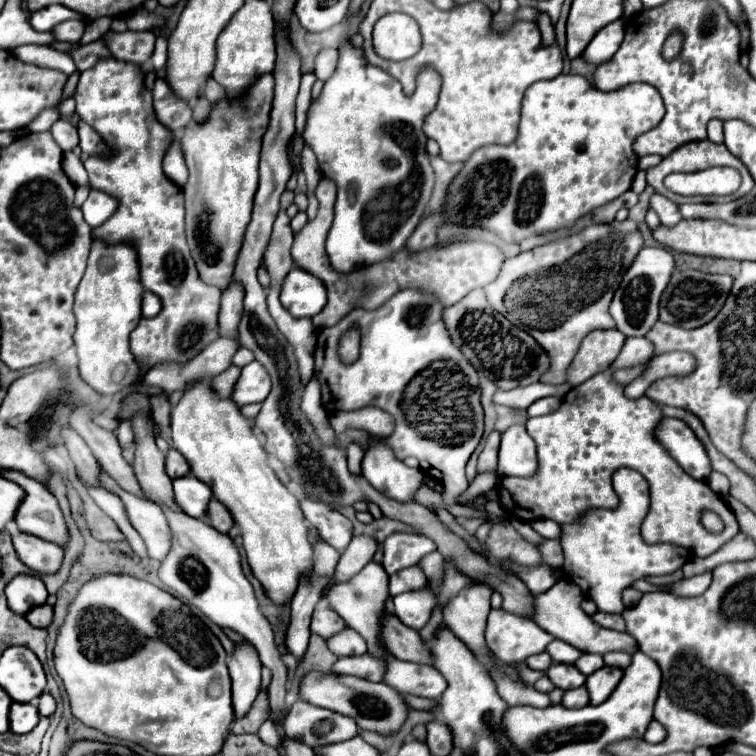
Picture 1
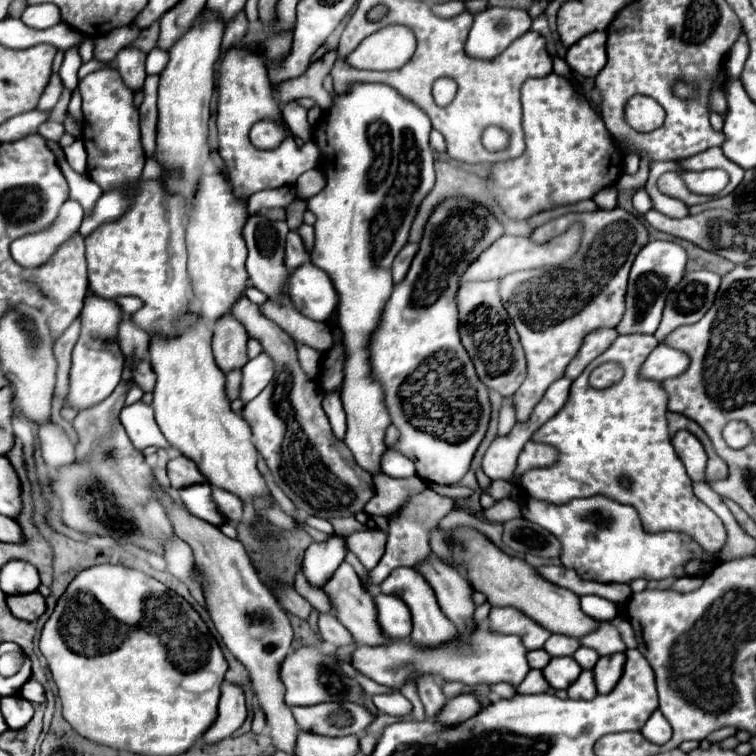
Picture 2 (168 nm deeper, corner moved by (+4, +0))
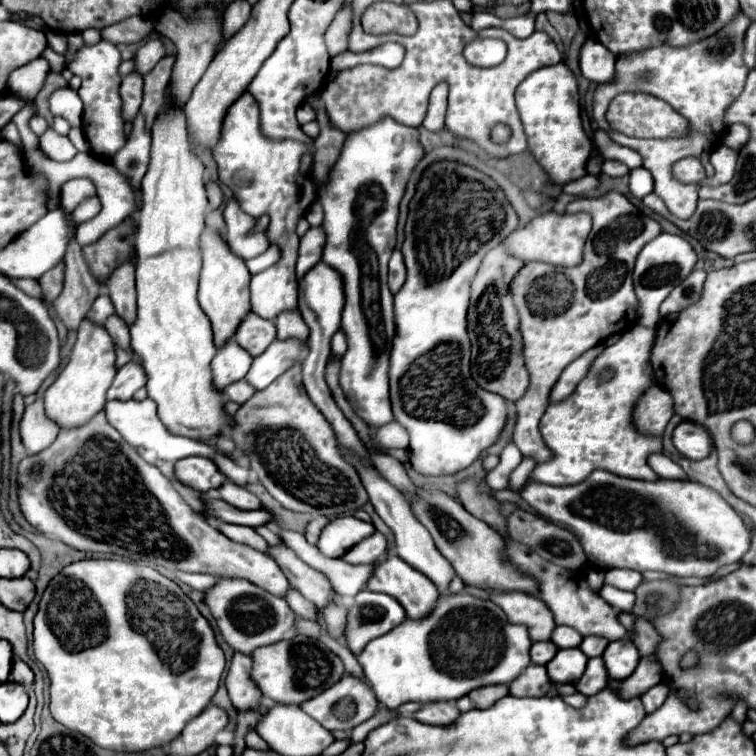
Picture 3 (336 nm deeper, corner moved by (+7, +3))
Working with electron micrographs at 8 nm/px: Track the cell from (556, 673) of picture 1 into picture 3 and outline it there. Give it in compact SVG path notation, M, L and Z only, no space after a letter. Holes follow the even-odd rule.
M578 647L560 649L556 657L546 665L546 669L554 683L576 683L584 675L586 663L588 663L588 657L580 653Z

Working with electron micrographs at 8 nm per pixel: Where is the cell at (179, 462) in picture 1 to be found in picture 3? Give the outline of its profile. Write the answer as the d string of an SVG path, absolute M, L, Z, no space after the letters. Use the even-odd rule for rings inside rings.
M186 457L174 463L174 475L180 483L192 487L198 493L208 493L226 483L224 473L216 467L212 459L206 457Z

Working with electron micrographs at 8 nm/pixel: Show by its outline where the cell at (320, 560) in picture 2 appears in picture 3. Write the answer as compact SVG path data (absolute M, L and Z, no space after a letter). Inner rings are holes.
M354 515L336 517L324 527L316 547L328 557L342 557L348 549L370 537L374 531L376 529L372 523L360 521Z

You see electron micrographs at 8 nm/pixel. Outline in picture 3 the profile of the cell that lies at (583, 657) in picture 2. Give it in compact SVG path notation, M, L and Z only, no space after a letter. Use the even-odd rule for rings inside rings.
M592 635L592 637L584 637L584 641L580 643L580 649L582 649L588 657L598 657L598 655L604 653L604 649L606 649L608 643L610 643L610 641L606 641L604 637Z

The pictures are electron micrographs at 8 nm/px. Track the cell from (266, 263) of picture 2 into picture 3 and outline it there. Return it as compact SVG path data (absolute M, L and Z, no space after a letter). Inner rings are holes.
M228 199L224 207L224 221L228 227L228 245L230 249L242 257L242 259L252 259L268 249L268 239L266 233L254 233L250 235L252 227L256 225L256 219L248 217L238 205L238 201Z

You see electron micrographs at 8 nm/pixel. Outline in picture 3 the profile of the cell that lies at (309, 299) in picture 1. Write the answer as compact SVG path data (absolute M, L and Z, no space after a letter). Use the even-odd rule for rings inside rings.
M320 261L316 267L312 267L304 275L304 279L300 281L300 285L298 285L298 307L300 307L300 313L302 313L304 321L306 321L306 325L310 327L310 337L308 337L310 353L308 353L308 357L302 363L302 377L304 377L304 387L306 387L308 397L320 409L320 413L326 417L326 421L332 425L334 433L338 433L338 439L342 443L350 445L352 451L356 451L358 455L368 459L368 451L364 449L364 445L358 439L354 427L350 425L350 421L338 409L338 405L332 399L332 393L330 393L330 389L328 389L328 385L324 381L324 369L326 369L326 363L328 363L328 357L330 357L330 339L340 329L344 301L346 301L346 297L344 297L342 275L336 269L332 269L330 265L326 265L324 261Z

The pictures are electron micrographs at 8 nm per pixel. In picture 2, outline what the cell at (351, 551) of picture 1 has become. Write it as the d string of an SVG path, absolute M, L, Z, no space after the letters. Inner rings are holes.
M343 562L333 578L323 586L323 590L327 592L327 596L331 598L333 606L335 606L335 616L339 618L339 622L355 636L355 642L357 644L363 644L363 646L379 646L379 644L387 644L391 642L391 638L387 638L377 622L377 606L375 606L375 600L373 596L363 588L357 572L353 570L353 566L349 562Z

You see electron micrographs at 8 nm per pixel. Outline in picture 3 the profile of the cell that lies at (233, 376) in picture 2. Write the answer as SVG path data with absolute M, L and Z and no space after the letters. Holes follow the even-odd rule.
M236 381L236 385L232 385L232 387L228 387L226 391L224 391L224 395L230 399L230 401L234 401L234 403L238 403L238 405L242 405L242 403L246 403L252 395L256 393L256 389L248 383L248 381Z

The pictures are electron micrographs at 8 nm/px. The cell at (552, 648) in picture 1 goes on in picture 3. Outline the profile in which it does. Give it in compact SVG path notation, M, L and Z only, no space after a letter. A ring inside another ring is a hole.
M560 625L556 627L556 633L552 633L552 641L560 647L560 649L566 649L566 647L578 647L580 641L582 641L582 635L568 627L568 625Z

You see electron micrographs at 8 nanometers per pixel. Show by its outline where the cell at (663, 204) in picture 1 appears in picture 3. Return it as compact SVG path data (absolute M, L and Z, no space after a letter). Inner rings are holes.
M740 9L724 29L696 43L684 47L658 45L628 55L620 55L616 61L616 81L608 85L600 85L594 91L594 119L598 123L598 129L606 131L614 143L622 147L630 147L642 155L644 167L654 177L656 195L660 195L666 207L670 209L670 213L680 219L688 219L694 215L698 189L690 185L682 185L678 179L674 179L674 175L670 175L670 167L684 157L696 155L702 157L706 165L706 175L712 177L714 167L710 165L710 151L714 149L716 143L720 143L722 133L726 129L724 113L732 105L732 101L742 93L748 75L748 67L744 65L742 53L744 53L744 35L750 23L752 19ZM628 91L650 93L666 101L688 121L690 131L684 137L668 137L668 139L634 139L634 137L624 137L620 133L612 133L604 117L606 109L616 95Z

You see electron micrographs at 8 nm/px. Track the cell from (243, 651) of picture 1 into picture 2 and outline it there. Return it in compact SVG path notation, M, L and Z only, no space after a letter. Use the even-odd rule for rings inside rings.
M223 682L221 700L219 700L219 716L215 724L203 734L203 742L213 744L223 738L229 738L247 718L245 692L239 684Z

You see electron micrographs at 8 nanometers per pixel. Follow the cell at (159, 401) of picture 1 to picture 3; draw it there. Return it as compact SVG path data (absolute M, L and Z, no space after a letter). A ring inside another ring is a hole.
M114 313L114 315L110 315L110 317L106 319L104 327L106 327L106 331L110 333L110 337L112 337L114 341L120 341L120 345L128 345L128 347L130 347L130 333L128 333L128 325L126 325L124 319L120 319L120 317Z

